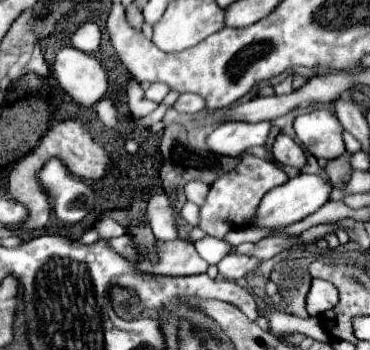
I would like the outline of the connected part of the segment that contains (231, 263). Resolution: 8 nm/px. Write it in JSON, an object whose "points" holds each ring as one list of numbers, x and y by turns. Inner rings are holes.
{"points":[[227,254,219,264,219,274,227,280,239,280,243,278,247,272,259,268,261,260,251,258,251,256,241,256,241,254]]}

